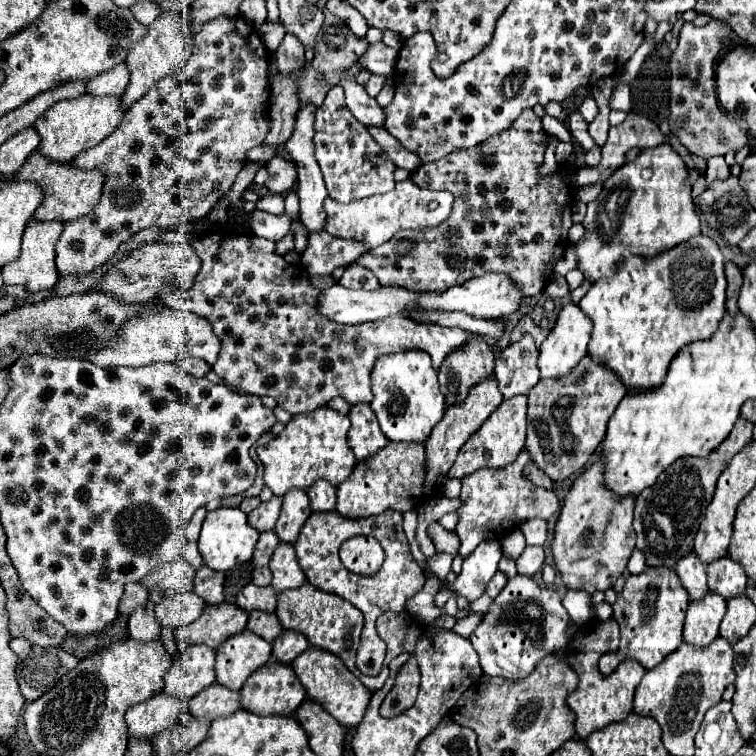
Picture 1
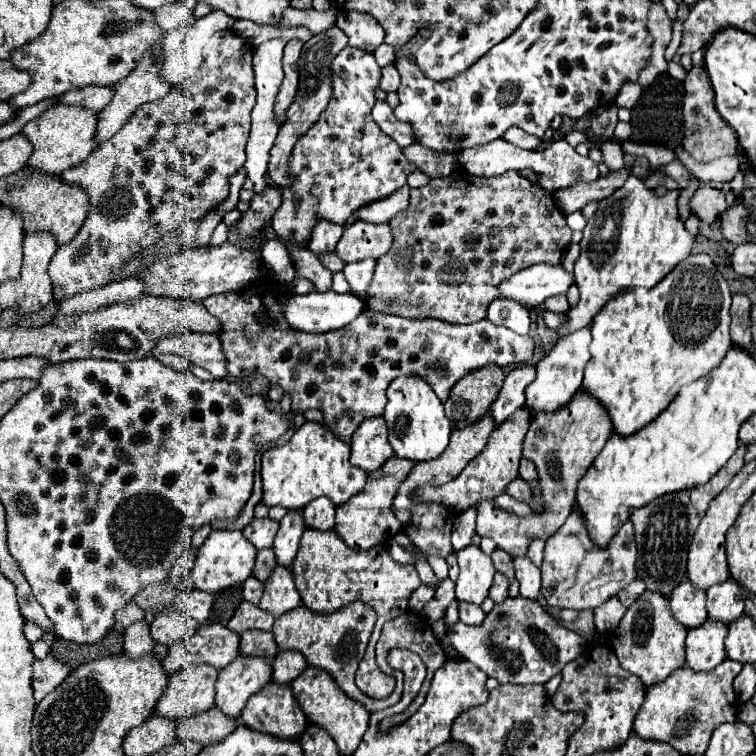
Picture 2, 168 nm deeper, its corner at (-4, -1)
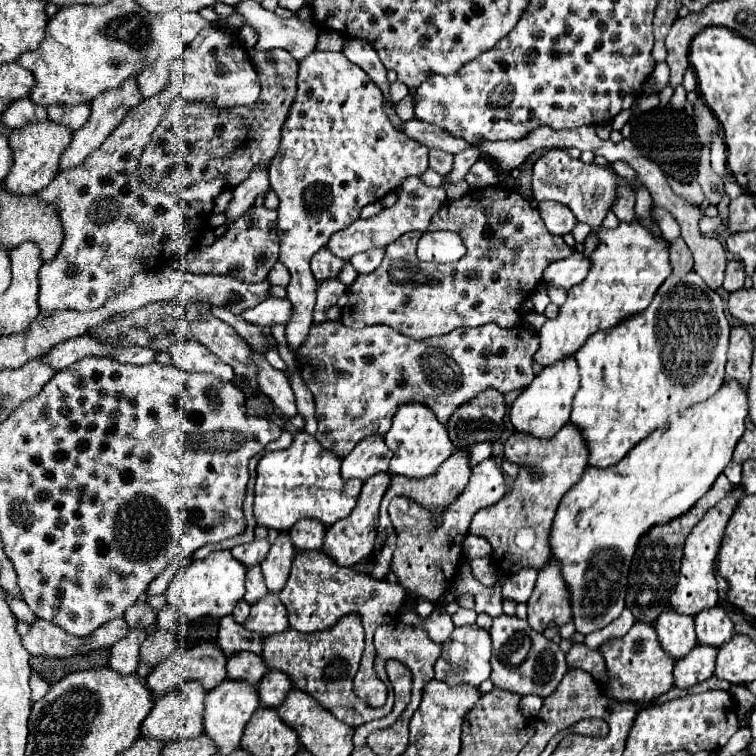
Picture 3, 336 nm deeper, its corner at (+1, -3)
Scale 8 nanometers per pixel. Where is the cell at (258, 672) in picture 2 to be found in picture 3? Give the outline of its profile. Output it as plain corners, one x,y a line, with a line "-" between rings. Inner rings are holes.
225,679
219,683
219,687
211,689
205,699
205,733
215,741
219,753
229,755
239,747
239,739
243,735
243,729
247,721
251,719
253,711
259,707
259,695
257,689
251,687
251,683
235,683
233,679

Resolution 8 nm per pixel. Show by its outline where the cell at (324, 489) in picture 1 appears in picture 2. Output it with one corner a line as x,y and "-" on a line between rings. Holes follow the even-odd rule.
318,497
316,501
310,501
310,505
306,505
302,509
302,517
308,529
316,529
316,531
332,531
334,529
334,511
336,507
332,505
332,501
328,501
326,497

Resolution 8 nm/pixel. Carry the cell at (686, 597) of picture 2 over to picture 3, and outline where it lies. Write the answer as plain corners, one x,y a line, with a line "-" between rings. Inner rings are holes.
663,611
655,621
661,647
673,657
681,659
695,647
695,623
691,615
679,615
677,611

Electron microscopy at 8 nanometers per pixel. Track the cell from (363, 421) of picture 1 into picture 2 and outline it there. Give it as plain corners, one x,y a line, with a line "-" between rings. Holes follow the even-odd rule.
372,417
356,429
352,437
352,455
350,455
350,463
354,467
372,473
392,455
394,455
392,447
388,445
388,429
382,417

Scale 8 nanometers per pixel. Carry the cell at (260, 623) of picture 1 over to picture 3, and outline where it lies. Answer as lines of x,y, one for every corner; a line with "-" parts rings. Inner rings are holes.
239,651
239,655
231,655
227,663
227,677
229,679
243,679
257,685
261,677
267,673
267,665
263,663
261,655
251,655
251,651

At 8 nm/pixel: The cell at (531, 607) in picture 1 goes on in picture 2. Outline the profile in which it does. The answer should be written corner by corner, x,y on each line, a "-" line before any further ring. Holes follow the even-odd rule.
508,597
504,603
494,605
480,629
472,629
458,621
454,627
446,625
446,633
450,645
460,649
470,663
480,667
488,677
498,679
498,683
512,685
544,685
554,675
562,673
568,661
574,661
584,651
584,637
558,625
558,621
548,615
538,601
524,597

